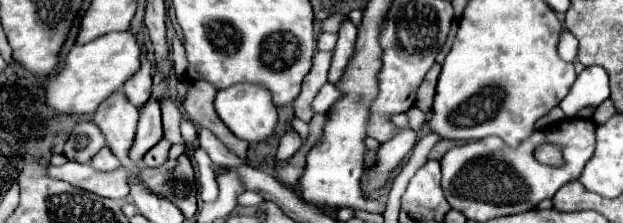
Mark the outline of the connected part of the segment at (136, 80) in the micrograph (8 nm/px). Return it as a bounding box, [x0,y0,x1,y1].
[122,43,152,105]

